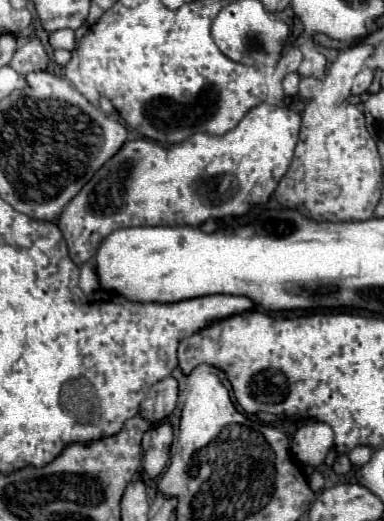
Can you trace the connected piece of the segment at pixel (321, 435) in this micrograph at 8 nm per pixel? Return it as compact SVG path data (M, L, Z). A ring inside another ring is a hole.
M310 419L304 421L293 435L291 451L299 463L317 467L324 462L331 445L333 429L321 421Z

